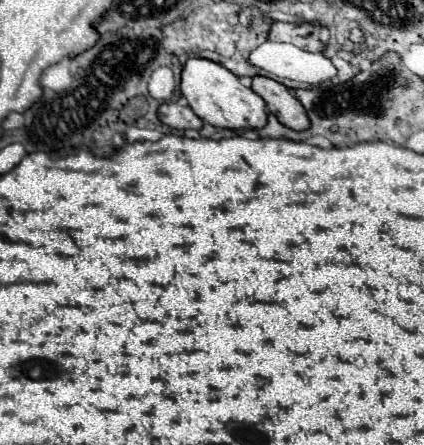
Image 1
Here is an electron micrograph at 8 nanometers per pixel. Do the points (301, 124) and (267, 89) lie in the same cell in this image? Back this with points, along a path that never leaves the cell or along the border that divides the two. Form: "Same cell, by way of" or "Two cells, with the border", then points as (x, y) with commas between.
Same cell, by way of (273, 100)

